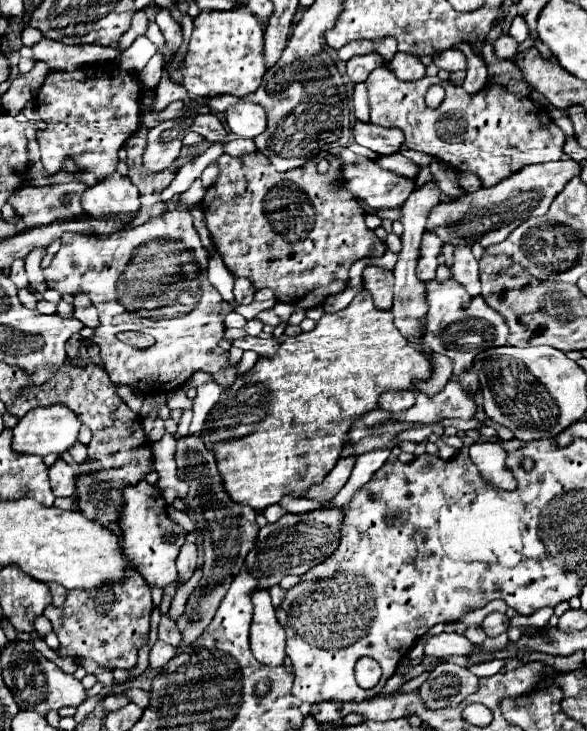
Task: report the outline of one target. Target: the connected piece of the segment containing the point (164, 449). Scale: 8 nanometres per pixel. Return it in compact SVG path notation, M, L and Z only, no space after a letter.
M165 434L159 442L151 444L151 450L153 450L153 466L159 474L157 486L161 490L173 488L178 492L179 498L184 499L189 490L189 484L177 478L177 466L175 466L175 458L173 458L175 438L171 434Z

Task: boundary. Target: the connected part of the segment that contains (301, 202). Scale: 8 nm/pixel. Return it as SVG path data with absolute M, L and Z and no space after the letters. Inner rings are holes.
M261 152L241 158L223 154L219 156L217 166L219 178L201 202L201 208L207 206L203 212L213 244L233 276L249 278L255 288L273 290L279 302L299 308L313 308L321 304L327 296L345 290L347 274L355 260L363 256L381 256L385 252L385 244L375 236L373 230L365 226L365 210L355 198L351 198L349 190L345 188L345 182L341 180L341 174L335 174L337 170L327 172L327 180L331 178L331 184L327 184L329 194L319 194L317 190L299 186L297 174L293 170L277 172L271 160ZM269 190L287 190L285 202L279 204L279 200L267 200Z

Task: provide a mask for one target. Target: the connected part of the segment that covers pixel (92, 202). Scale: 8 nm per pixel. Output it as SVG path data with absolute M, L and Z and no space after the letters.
M117 172L101 178L83 194L83 210L93 218L117 218L135 214L141 208L141 194L129 176Z

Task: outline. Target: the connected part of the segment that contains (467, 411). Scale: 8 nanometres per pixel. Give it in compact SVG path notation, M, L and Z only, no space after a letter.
M451 378L445 384L445 388L439 394L435 394L433 398L425 396L423 392L417 392L413 408L409 408L401 414L393 414L393 418L401 420L401 422L413 422L413 424L417 424L417 422L435 424L441 418L469 420L469 418L473 418L475 410L477 410L475 396L469 394L467 390L463 390L455 378Z

